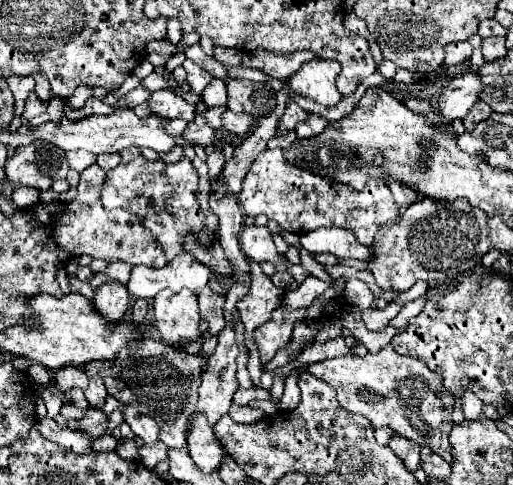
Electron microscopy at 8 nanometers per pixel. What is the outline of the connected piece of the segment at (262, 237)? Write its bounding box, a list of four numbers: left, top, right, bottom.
[241,224,311,284]

